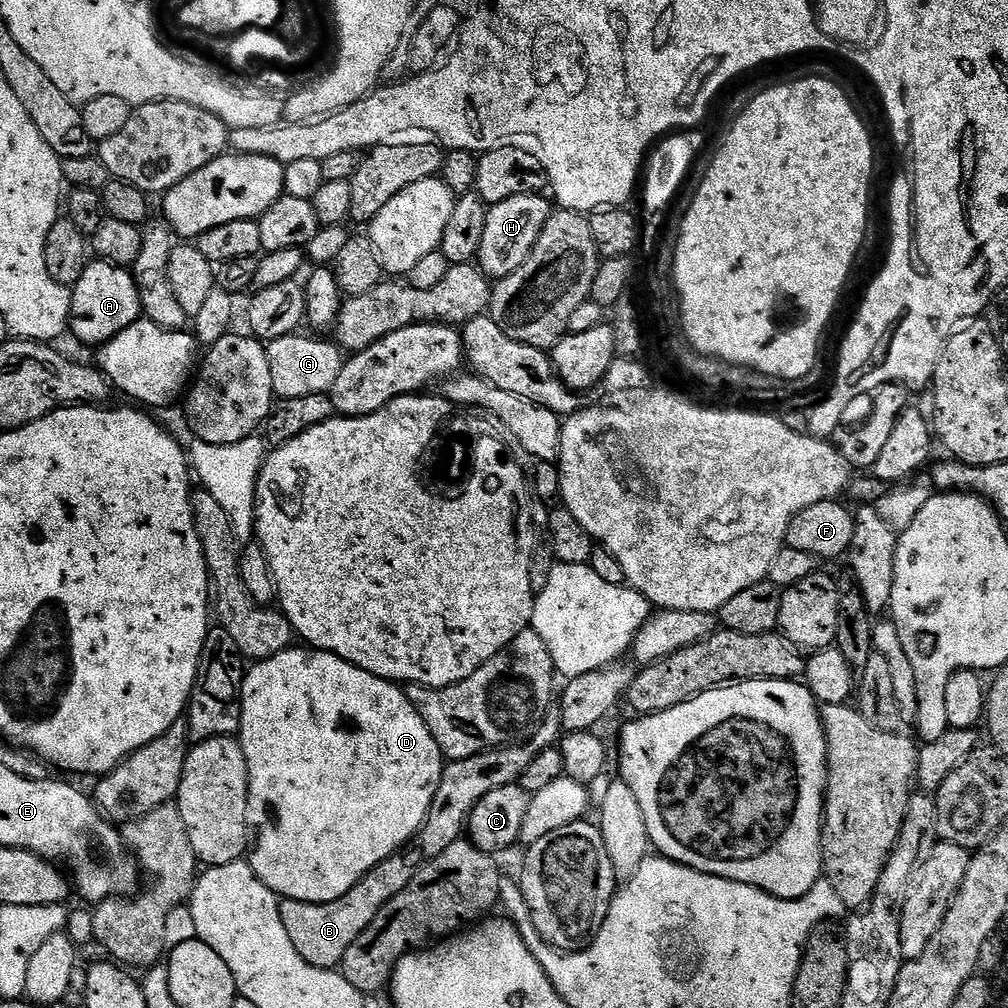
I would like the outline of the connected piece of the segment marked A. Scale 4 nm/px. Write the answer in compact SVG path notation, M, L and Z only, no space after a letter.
M93 259L86 266L86 274L72 288L72 319L70 321L71 335L76 335L84 344L103 346L108 340L114 339L124 332L136 320L141 319L140 290L136 285L136 277L127 267L112 264L109 260Z

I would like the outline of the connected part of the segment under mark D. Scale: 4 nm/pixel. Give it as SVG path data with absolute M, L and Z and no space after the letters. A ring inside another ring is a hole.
M293 646L287 648L282 654L274 654L274 658L269 660L255 661L245 671L244 685L240 691L240 705L242 718L238 739L248 763L248 798L255 803L257 800L264 808L272 808L273 814L276 815L273 820L268 820L261 826L257 836L255 833L254 843L250 848L250 863L254 874L258 874L261 882L271 892L275 892L277 897L319 904L334 902L342 898L342 894L350 891L371 868L378 866L378 862L390 858L416 839L416 835L424 826L424 819L430 810L430 802L434 802L438 782L442 782L442 770L446 757L440 751L438 742L434 742L434 734L430 734L430 726L422 722L422 714L418 714L416 705L401 685L378 678L329 652Z

